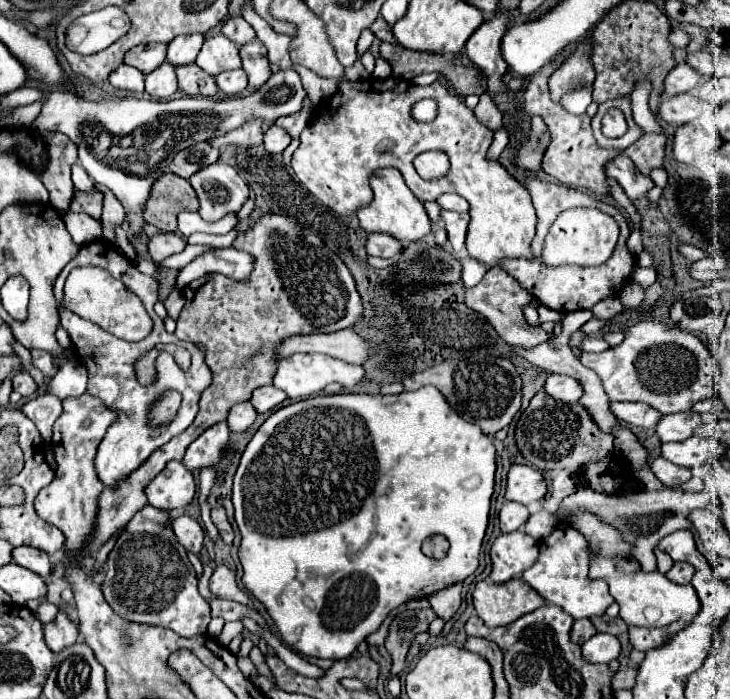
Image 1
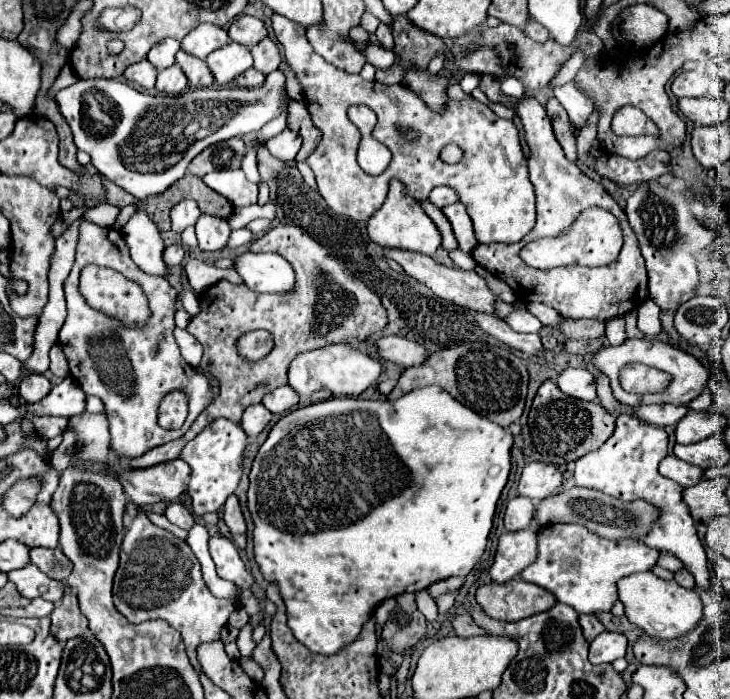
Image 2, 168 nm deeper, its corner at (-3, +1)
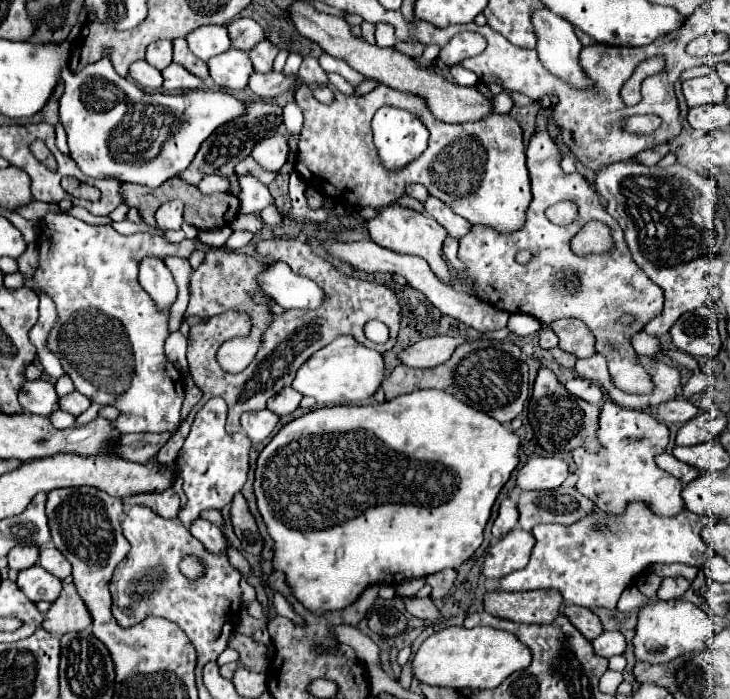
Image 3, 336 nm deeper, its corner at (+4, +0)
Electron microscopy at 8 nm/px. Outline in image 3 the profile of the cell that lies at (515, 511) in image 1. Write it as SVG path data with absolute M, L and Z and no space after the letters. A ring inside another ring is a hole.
M506 497L500 503L498 517L496 517L494 525L492 525L492 535L494 537L502 537L508 531L512 531L516 525L518 525L518 505L510 497Z

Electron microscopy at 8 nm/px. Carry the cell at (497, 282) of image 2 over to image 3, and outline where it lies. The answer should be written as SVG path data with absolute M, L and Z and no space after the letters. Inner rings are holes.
M448 237L446 241L444 241L444 255L446 255L446 259L450 261L455 270L460 273L465 270L465 266L458 259L458 241L456 239L452 239L452 237Z

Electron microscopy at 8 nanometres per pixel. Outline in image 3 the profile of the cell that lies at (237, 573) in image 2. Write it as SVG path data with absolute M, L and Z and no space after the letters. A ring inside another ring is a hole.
M204 519L194 521L194 525L190 527L190 533L192 533L192 535L206 547L206 551L210 551L212 555L222 555L222 553L226 553L226 549L228 549L222 531L220 531L214 523L210 523L210 521L204 521Z

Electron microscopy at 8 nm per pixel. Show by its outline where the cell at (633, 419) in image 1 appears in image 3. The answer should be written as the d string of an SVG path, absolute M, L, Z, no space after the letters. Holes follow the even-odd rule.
M676 399L676 401L666 401L666 403L660 403L656 407L656 419L660 423L666 423L666 425L682 425L686 423L690 417L694 417L698 413L698 407L692 405L690 401L686 399Z

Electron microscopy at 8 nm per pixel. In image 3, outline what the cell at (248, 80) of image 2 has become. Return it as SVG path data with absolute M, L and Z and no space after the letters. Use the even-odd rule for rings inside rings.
M252 73L250 79L248 79L248 89L252 93L256 93L258 97L262 99L272 99L288 89L294 89L298 85L298 77L296 75L290 75L290 77L284 77L282 73Z

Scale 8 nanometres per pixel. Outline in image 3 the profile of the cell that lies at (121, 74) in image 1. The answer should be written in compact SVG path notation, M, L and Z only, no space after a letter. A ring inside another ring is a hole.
M136 61L128 69L128 79L138 83L142 89L160 89L162 87L162 75L158 69L148 65L148 61Z

